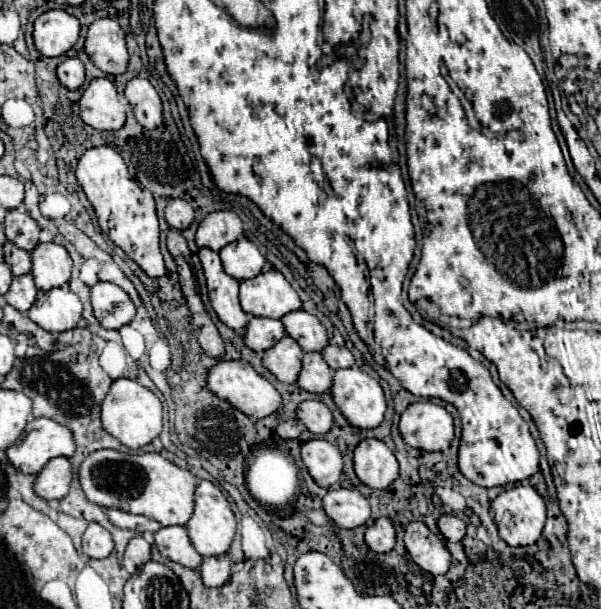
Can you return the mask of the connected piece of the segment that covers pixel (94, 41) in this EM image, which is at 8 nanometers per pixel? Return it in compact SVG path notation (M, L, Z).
M99 18L89 26L85 52L93 64L105 74L119 76L127 70L129 52L125 42L125 32L121 30L117 20Z

